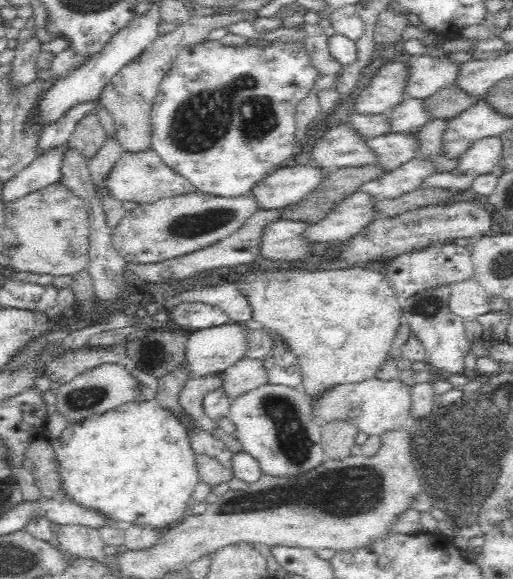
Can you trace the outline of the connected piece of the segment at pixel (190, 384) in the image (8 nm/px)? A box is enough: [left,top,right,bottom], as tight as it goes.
[179,372,223,433]

